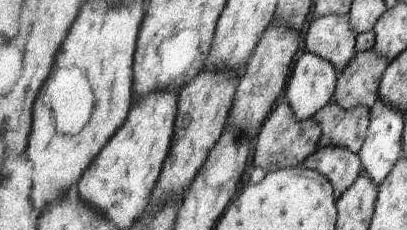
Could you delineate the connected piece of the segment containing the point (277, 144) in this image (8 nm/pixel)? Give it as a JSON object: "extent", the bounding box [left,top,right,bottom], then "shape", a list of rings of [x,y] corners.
{"extent":[252,101,320,173],"shape":[[[284,101],[276,106],[275,110],[270,112],[270,116],[262,122],[261,131],[255,137],[256,146],[254,146],[254,152],[252,152],[253,165],[262,168],[264,173],[299,166],[310,154],[317,150],[320,134],[320,128],[312,118],[296,120],[292,110],[288,108],[288,104]]]}

